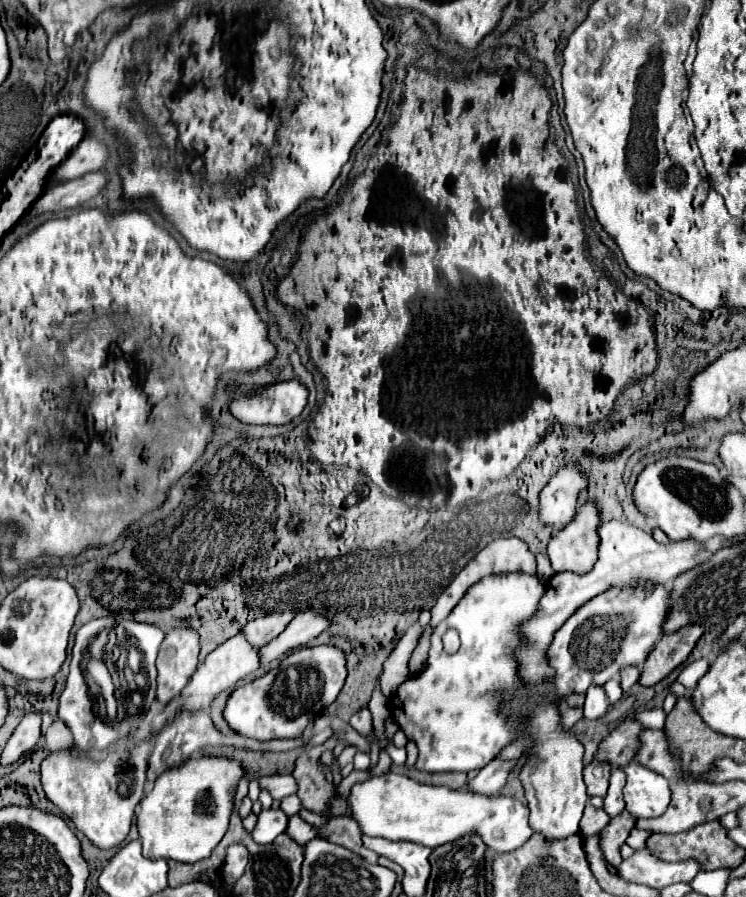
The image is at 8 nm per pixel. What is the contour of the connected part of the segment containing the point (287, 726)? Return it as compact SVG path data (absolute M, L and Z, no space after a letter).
M315 646L315 648L301 648L289 654L285 660L279 662L277 668L271 668L265 676L243 684L231 692L227 704L223 708L223 718L231 730L239 736L253 738L253 740L275 740L275 738L299 738L309 722L313 722L331 702L335 702L337 694L343 688L347 676L345 668L345 654L341 648L335 646Z

